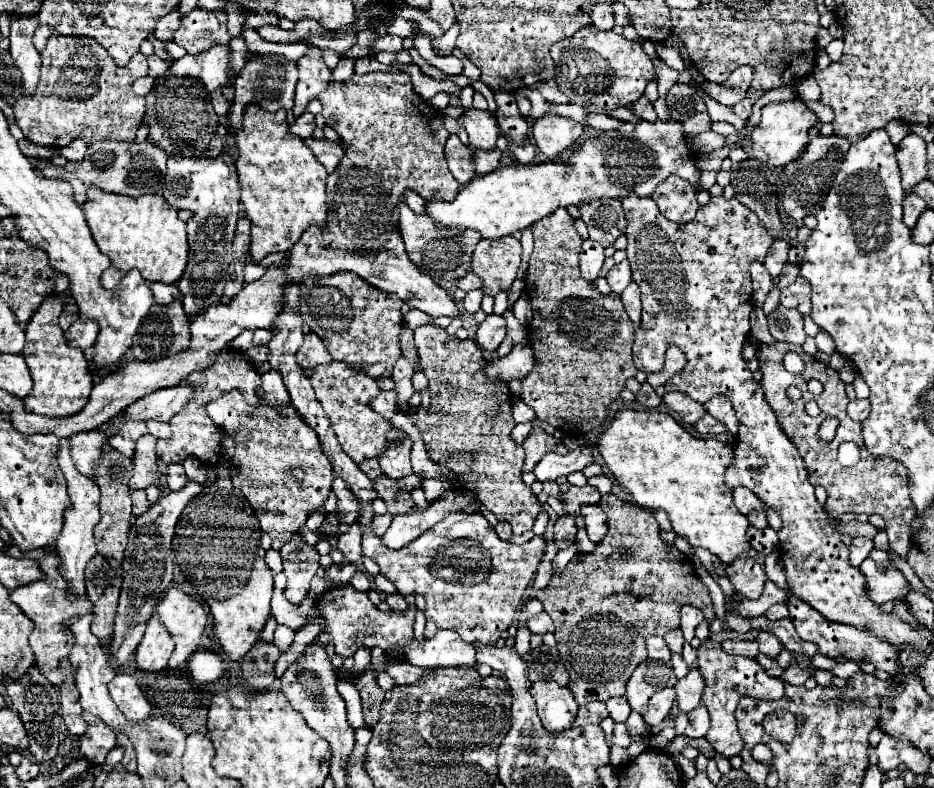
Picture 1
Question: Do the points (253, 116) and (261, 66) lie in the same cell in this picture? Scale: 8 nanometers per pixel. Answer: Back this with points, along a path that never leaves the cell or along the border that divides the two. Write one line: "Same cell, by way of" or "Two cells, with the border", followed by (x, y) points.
Two cells, with the border (230, 129), (241, 129), (243, 114), (249, 104), (258, 104), (269, 112), (286, 110)

